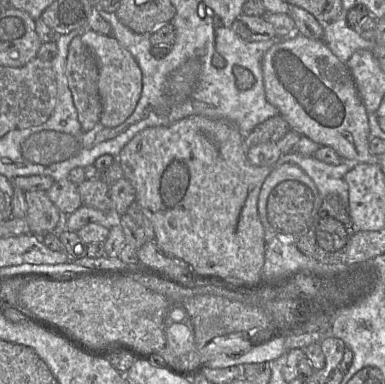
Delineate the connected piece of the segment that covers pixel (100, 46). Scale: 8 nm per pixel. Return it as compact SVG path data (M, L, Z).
M85 28L80 34L82 43L94 55L98 66L98 92L102 103L99 122L105 127L116 127L133 112L142 90L142 74L132 54L112 35L103 35Z

